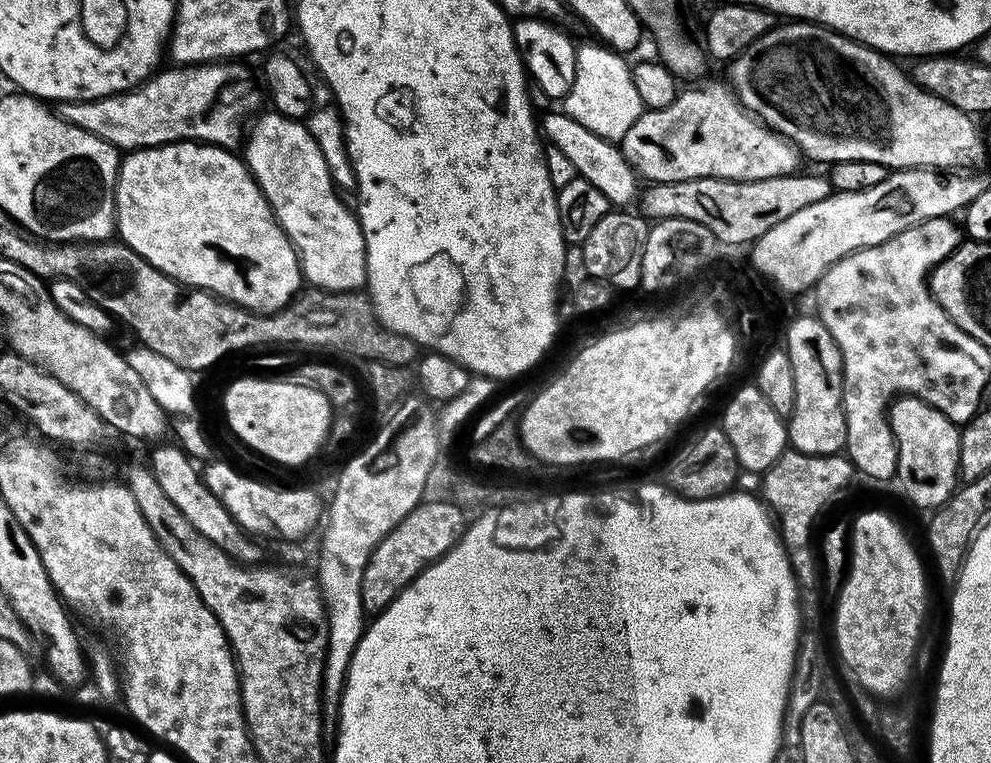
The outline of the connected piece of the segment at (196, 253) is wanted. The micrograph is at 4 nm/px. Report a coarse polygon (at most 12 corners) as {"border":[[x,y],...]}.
{"border":[[129,151],[116,232],[182,286],[271,314],[300,260],[248,165]]}

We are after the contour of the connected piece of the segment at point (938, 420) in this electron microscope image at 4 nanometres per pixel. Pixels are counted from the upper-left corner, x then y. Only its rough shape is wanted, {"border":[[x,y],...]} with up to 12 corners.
{"border":[[916,396],[886,409],[895,483],[935,510],[958,487],[960,428]]}

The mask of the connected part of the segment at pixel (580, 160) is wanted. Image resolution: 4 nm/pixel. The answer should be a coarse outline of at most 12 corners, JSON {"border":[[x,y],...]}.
{"border":[[563,110],[542,116],[545,141],[606,201],[638,192],[613,141]]}

